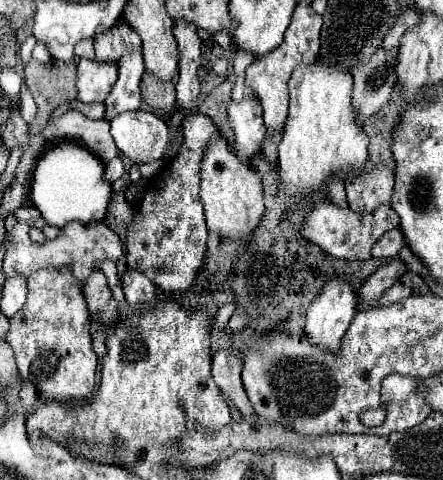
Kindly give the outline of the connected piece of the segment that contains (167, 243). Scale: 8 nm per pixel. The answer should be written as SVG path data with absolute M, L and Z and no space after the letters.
M192 113L192 117L184 117L182 133L184 141L178 155L168 161L168 165L156 179L152 179L150 189L134 207L134 217L126 237L126 263L132 269L142 271L154 281L154 285L158 285L166 293L186 291L204 261L208 231L202 201L198 195L198 171L204 147L218 133L218 127L212 123L210 117Z

